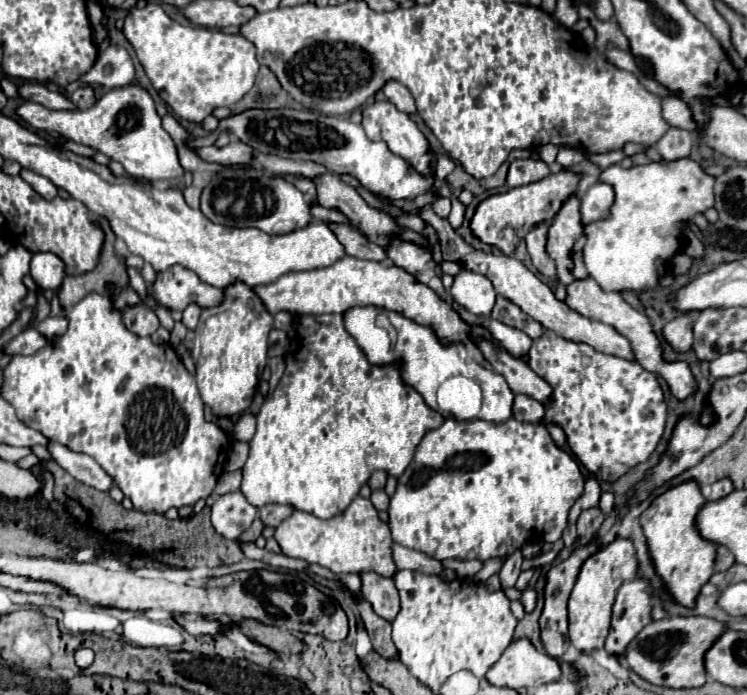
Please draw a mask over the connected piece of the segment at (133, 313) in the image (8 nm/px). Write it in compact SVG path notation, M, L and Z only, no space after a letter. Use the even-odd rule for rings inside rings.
M146 306L126 308L122 314L122 322L130 332L134 332L138 336L152 336L160 326L158 316Z

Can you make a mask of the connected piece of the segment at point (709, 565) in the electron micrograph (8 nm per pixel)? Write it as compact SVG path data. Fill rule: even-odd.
M688 480L658 496L652 502L652 506L640 516L640 524L648 540L648 552L650 552L654 570L664 584L664 590L672 596L676 604L686 608L694 608L702 586L714 574L716 546L704 540L694 528L694 518L702 508L702 504L704 504L704 498L698 484L694 480Z

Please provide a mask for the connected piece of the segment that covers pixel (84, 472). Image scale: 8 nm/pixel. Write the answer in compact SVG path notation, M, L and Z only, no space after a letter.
M52 440L48 442L46 450L50 452L52 460L56 460L78 482L82 482L86 486L92 486L96 490L110 490L114 486L112 478L90 456L72 452L64 444L52 442Z

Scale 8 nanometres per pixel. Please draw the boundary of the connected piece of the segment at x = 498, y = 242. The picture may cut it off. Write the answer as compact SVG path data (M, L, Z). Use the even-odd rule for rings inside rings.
M562 170L562 172L554 172L554 174L546 176L540 182L532 182L532 184L512 188L502 194L494 194L494 196L486 198L484 202L480 202L480 206L476 208L476 214L470 222L470 228L482 242L496 246L504 254L512 254L516 244L536 224L552 220L560 212L560 206L578 192L580 180L582 180L582 174L576 174L572 170Z

